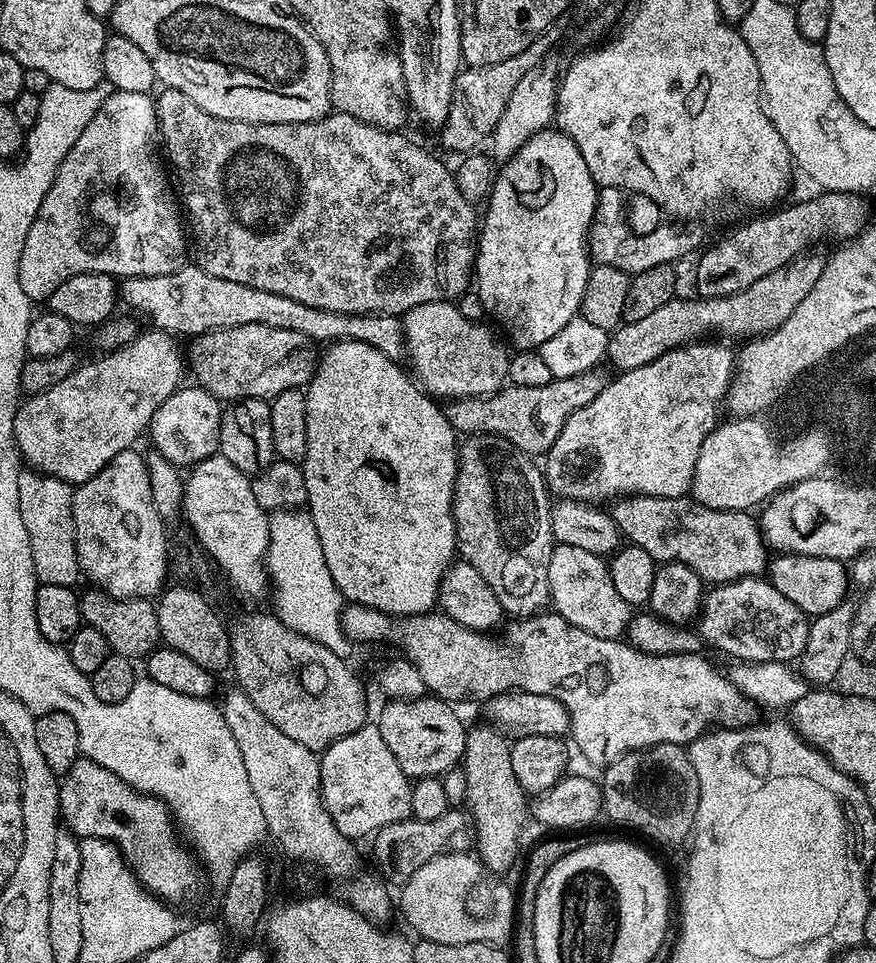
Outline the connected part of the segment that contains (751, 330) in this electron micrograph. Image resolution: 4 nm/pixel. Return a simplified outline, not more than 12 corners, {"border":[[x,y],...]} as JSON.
{"border":[[808,250],[740,293],[675,296],[609,335],[617,371],[706,334],[773,332],[822,278]]}

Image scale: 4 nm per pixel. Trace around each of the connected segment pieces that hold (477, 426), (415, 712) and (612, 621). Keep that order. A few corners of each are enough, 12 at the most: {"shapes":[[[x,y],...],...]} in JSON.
{"shapes":[[[599,371],[443,405],[460,434],[547,453],[604,389]],[[392,698],[382,742],[409,778],[463,761],[466,724],[449,701]],[[556,544],[547,561],[551,607],[607,640],[634,608],[605,557]]]}

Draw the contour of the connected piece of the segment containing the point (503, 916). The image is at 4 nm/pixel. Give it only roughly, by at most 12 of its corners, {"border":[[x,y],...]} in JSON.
{"border":[[447,852],[399,889],[421,940],[504,946],[514,888]]}

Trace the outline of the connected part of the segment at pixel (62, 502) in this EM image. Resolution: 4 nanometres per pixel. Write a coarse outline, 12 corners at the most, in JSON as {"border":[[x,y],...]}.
{"border":[[24,468],[18,504],[40,584],[81,579],[73,487]]}

